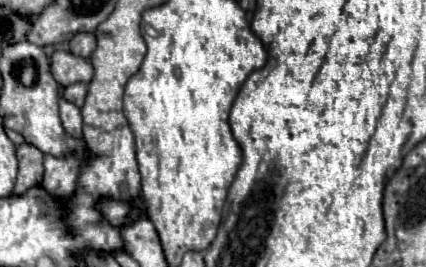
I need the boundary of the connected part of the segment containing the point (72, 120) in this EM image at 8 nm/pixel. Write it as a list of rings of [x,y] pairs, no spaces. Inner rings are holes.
[[[60,88],[60,120],[62,126],[66,130],[66,134],[70,134],[72,138],[82,138],[82,116],[80,116],[80,108],[76,108],[74,104],[66,102],[62,98],[62,88]]]

